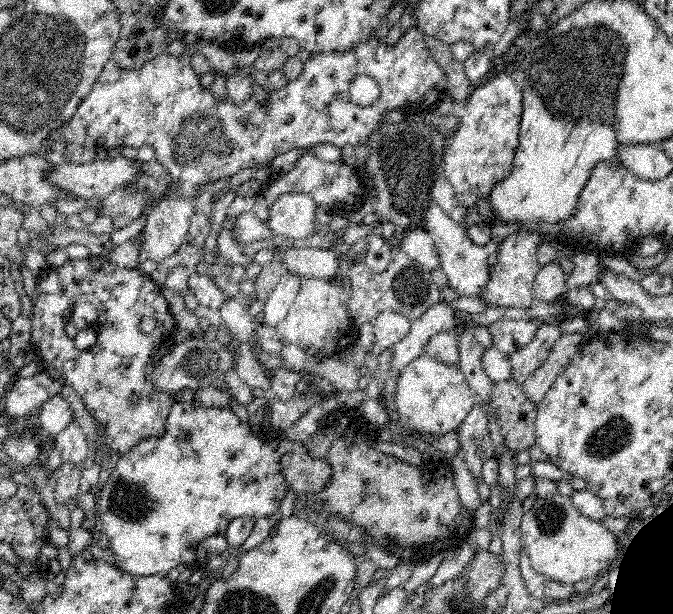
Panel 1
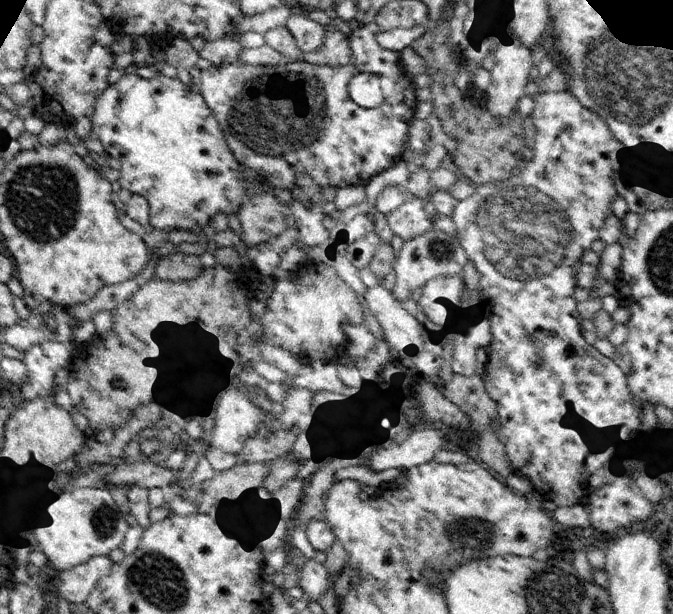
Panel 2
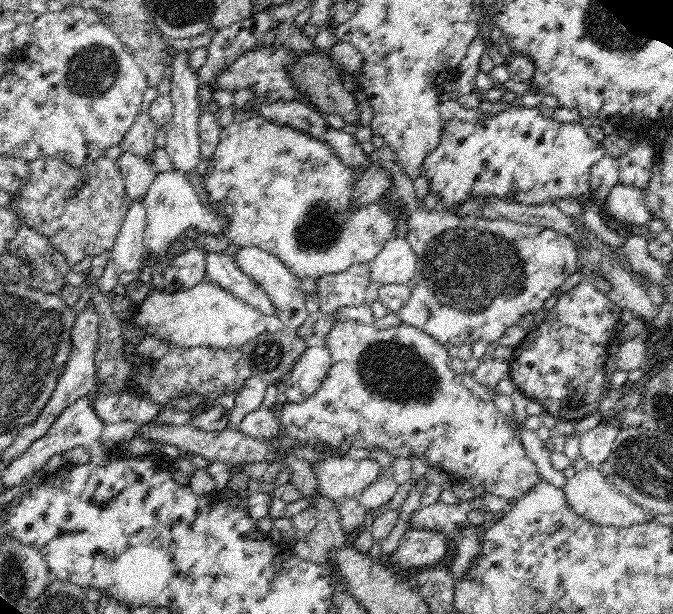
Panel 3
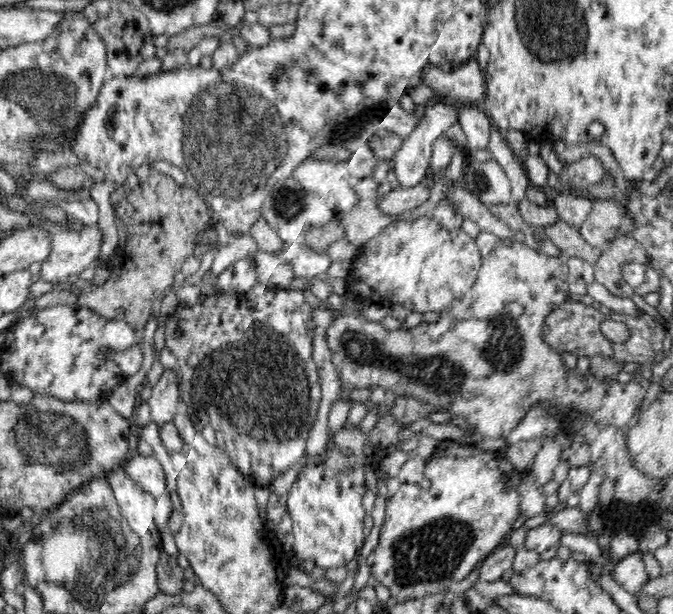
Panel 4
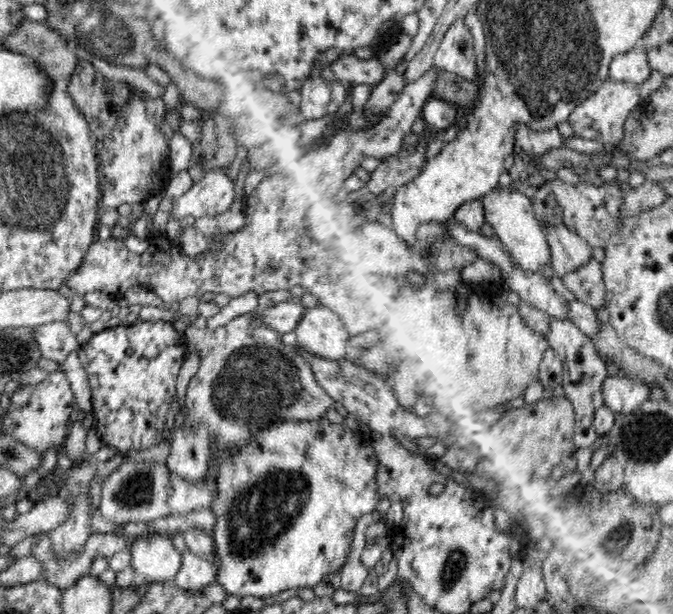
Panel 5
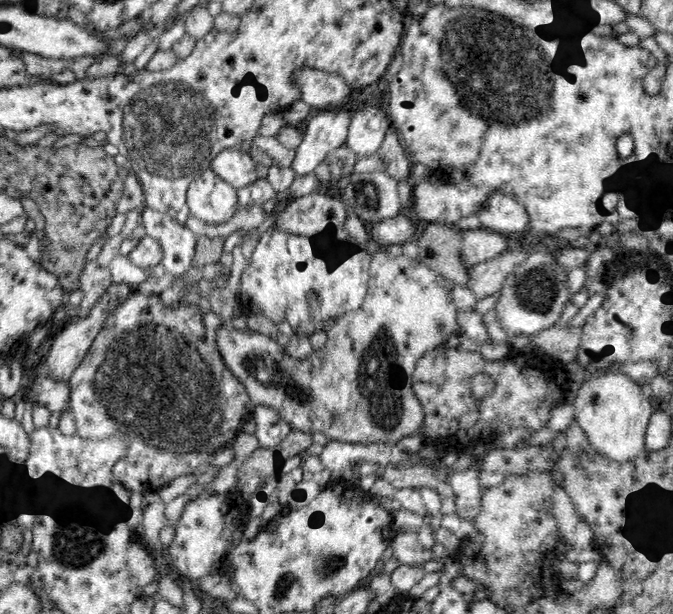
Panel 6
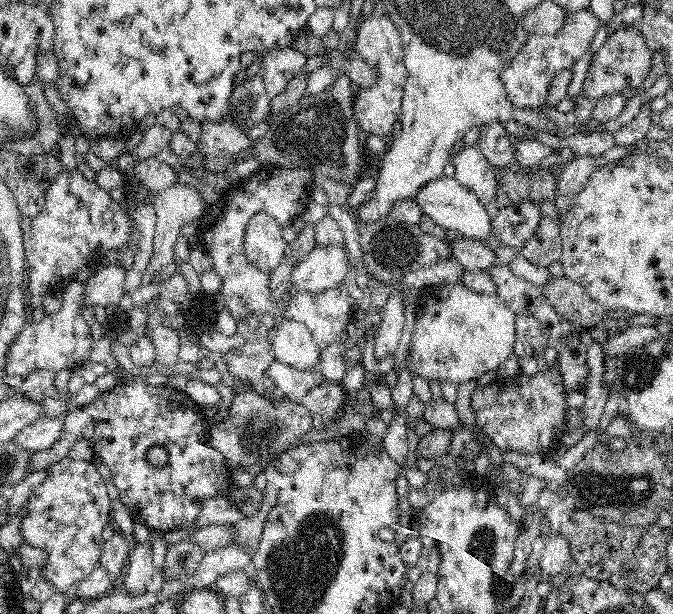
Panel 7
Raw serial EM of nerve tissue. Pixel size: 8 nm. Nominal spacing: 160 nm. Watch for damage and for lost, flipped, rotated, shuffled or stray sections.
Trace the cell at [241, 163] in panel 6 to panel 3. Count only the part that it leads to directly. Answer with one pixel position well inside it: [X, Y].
[307, 374]

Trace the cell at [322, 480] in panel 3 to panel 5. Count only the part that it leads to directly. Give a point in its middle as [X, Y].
[211, 196]

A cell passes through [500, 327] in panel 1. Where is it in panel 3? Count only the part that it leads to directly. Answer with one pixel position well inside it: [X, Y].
[137, 173]

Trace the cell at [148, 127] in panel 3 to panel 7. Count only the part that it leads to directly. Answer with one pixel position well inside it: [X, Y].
[546, 248]

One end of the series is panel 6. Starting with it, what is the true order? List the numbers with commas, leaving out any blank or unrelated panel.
6, 4, 2, 1, 7, 5, 3

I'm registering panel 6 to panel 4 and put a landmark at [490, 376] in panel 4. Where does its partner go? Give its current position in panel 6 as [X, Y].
[372, 412]

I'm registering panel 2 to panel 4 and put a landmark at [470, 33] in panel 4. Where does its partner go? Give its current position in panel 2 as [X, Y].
[499, 455]

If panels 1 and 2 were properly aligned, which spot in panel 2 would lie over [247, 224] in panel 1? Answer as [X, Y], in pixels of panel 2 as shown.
[434, 266]

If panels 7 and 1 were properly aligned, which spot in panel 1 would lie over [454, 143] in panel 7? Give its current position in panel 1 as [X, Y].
[517, 234]

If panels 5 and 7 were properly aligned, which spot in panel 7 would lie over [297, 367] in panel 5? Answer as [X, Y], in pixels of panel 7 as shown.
[295, 405]

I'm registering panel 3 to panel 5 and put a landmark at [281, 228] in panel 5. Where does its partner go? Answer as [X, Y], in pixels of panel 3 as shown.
[350, 395]

